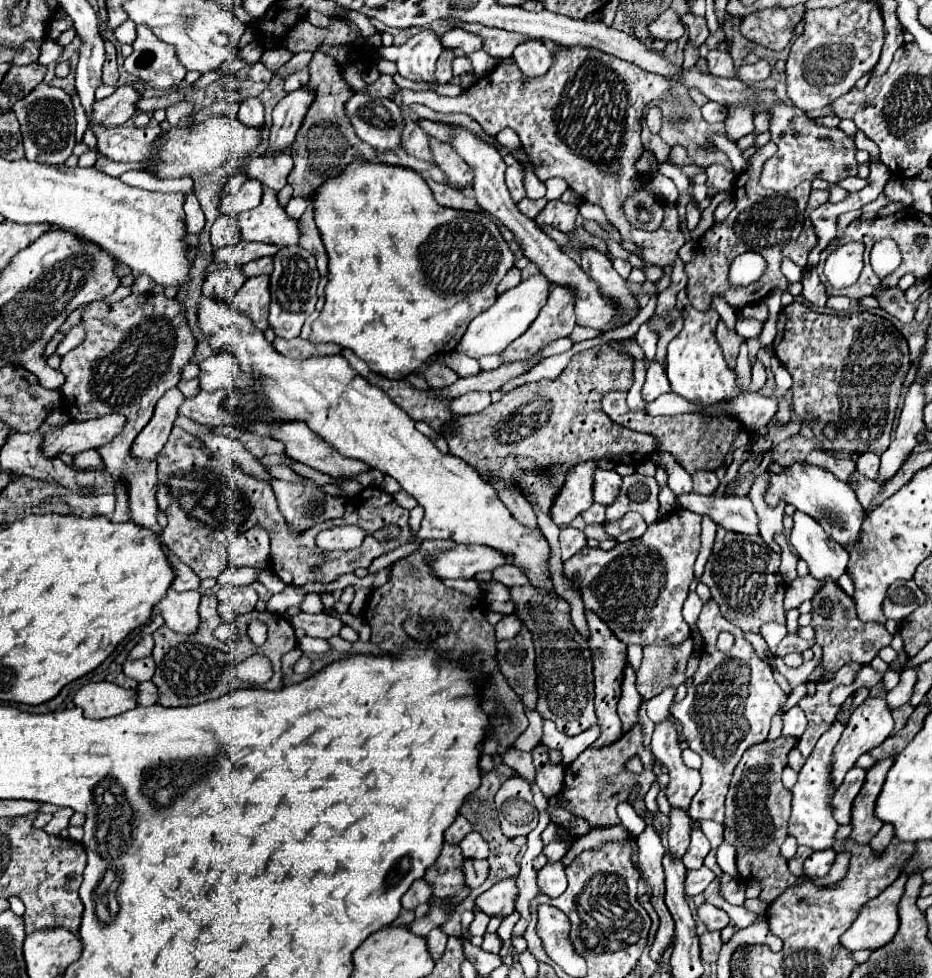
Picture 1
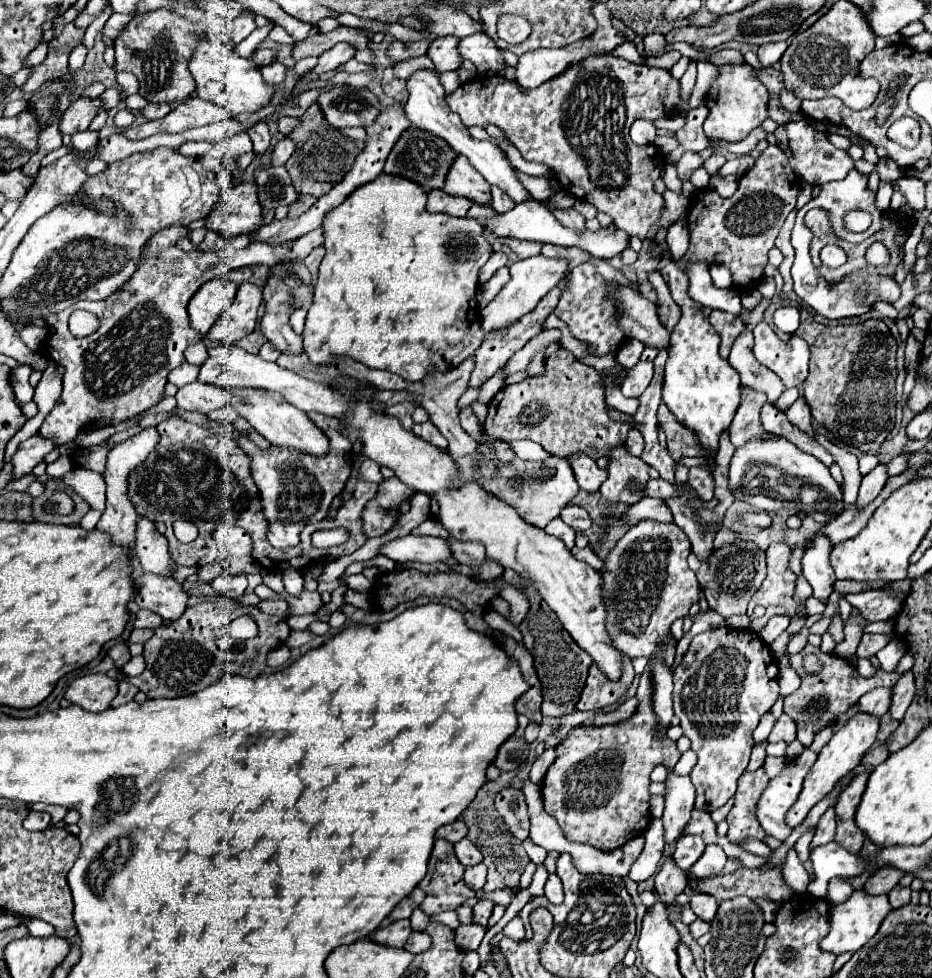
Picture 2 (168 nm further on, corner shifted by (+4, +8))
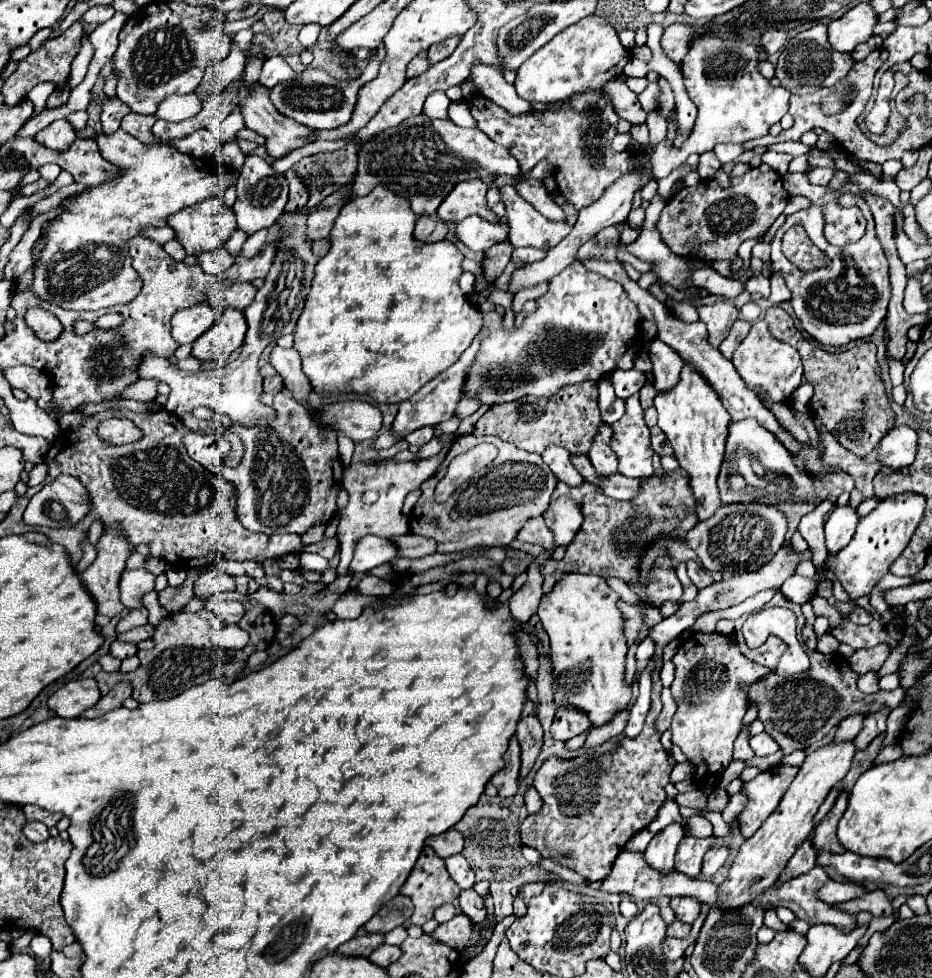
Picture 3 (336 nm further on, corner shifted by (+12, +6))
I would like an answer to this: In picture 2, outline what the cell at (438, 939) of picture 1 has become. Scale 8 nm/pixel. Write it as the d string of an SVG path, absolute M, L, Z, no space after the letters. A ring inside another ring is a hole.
M413 931L409 941L405 943L405 949L411 953L423 953L431 947L431 937L425 931Z

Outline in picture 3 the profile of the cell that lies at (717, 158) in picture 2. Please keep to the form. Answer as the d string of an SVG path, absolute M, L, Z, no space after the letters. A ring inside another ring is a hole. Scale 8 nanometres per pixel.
M707 151L699 157L699 169L697 171L699 171L701 179L713 179L719 167L721 167L721 163L713 151Z

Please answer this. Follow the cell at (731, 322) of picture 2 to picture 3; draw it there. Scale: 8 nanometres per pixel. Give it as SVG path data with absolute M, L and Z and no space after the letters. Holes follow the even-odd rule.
M717 301L713 305L699 305L699 319L707 325L709 345L719 347L721 341L729 335L731 325L735 323L739 309L731 301Z

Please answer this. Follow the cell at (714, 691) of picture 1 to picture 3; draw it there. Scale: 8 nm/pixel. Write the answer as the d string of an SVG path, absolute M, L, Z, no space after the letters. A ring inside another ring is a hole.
M693 633L679 645L671 663L675 665L671 693L679 705L669 727L673 735L671 741L673 745L679 745L695 765L695 777L699 777L703 785L713 785L731 761L733 741L737 739L741 719L747 713L747 693L741 687L755 683L771 669L743 657L737 643L731 645L727 637L719 633Z

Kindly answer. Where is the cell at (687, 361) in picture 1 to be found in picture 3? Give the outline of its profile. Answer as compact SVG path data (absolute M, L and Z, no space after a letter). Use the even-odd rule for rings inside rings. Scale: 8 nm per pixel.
M685 363L681 371L681 381L677 387L673 387L667 393L657 393L655 397L655 409L657 409L657 425L667 435L673 457L679 461L681 469L689 477L689 485L695 495L695 513L699 521L709 519L719 507L719 491L717 491L717 477L723 463L725 453L725 439L727 439L727 427L729 427L729 413L721 407L721 401L713 393L713 389L705 383L701 375Z

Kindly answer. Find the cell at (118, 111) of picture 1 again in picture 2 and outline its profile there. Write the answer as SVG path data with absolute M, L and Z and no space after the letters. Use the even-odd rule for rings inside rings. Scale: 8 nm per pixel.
M79 97L79 99L75 99L63 115L61 133L73 135L77 131L85 131L101 109L105 109L101 97Z

